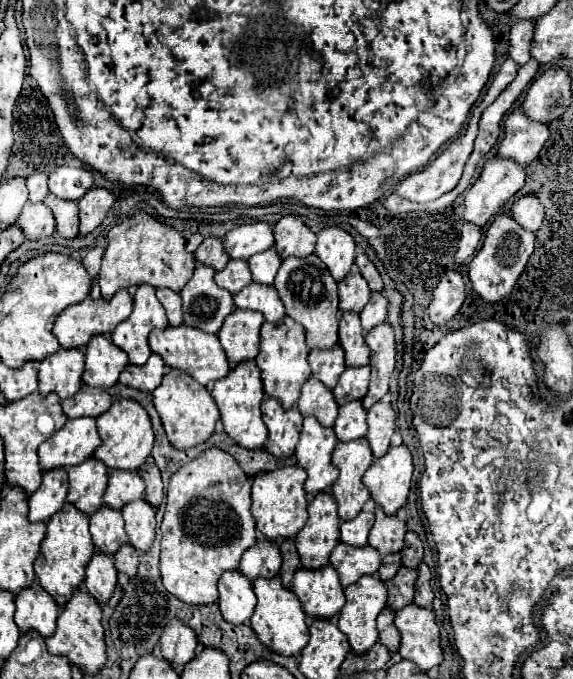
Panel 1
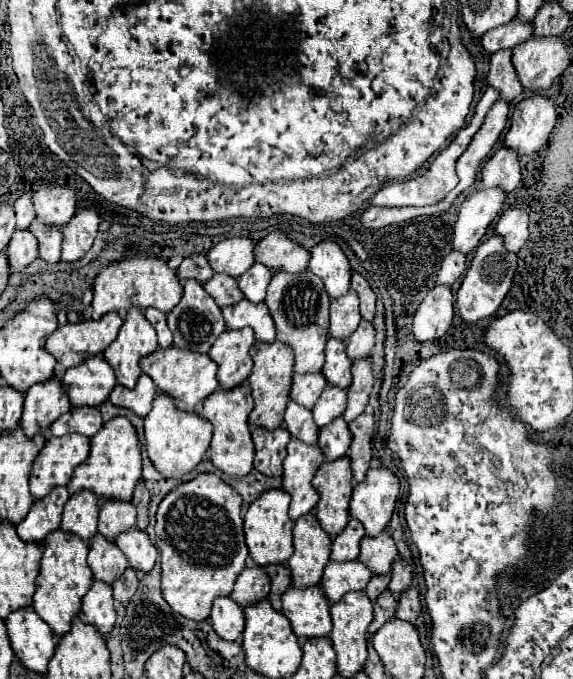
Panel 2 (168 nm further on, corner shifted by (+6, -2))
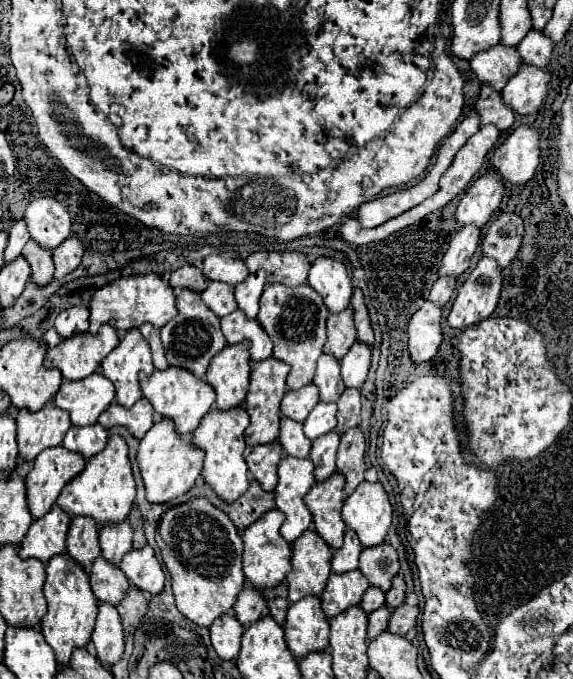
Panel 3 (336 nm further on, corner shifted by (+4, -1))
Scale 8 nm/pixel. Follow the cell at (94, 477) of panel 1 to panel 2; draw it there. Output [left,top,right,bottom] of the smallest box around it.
[62,494,98,542]

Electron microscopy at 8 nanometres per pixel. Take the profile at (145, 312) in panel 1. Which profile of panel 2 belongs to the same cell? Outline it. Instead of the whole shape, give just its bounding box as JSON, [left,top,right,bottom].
[102,310,156,390]

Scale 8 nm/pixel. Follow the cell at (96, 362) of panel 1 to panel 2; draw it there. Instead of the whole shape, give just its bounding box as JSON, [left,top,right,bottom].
[60,356,116,408]

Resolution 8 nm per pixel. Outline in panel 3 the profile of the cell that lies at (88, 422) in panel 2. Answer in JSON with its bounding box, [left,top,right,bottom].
[64,423,108,459]

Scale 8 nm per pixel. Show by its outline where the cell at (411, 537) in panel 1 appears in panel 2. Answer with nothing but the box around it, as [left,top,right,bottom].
[388,558,412,594]

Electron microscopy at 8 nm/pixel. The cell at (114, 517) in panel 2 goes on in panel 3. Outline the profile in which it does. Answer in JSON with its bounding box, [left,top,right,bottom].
[100,519,134,565]

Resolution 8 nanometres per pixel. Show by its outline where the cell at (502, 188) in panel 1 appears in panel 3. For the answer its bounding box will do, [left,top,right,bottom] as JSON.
[440,225,480,277]

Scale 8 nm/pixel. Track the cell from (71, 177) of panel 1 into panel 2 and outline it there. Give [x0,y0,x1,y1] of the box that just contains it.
[32,186,76,228]

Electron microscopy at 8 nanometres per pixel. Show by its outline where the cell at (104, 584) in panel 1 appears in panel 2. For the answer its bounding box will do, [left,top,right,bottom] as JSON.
[82,580,116,640]

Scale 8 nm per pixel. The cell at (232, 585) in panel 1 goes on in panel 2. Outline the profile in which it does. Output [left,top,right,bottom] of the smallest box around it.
[210,598,244,642]

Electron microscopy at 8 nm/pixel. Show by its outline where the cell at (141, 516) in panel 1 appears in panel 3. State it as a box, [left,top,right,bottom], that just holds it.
[120,545,164,593]

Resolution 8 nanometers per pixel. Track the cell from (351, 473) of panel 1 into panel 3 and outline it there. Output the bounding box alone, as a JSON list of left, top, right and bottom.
[304,471,344,549]

